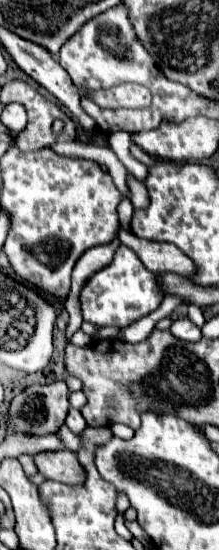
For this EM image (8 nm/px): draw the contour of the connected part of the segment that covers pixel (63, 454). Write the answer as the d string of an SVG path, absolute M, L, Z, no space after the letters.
M45 451L37 453L35 465L41 475L47 479L67 483L67 485L79 485L85 479L85 471L77 461L77 455L71 455L71 451Z

